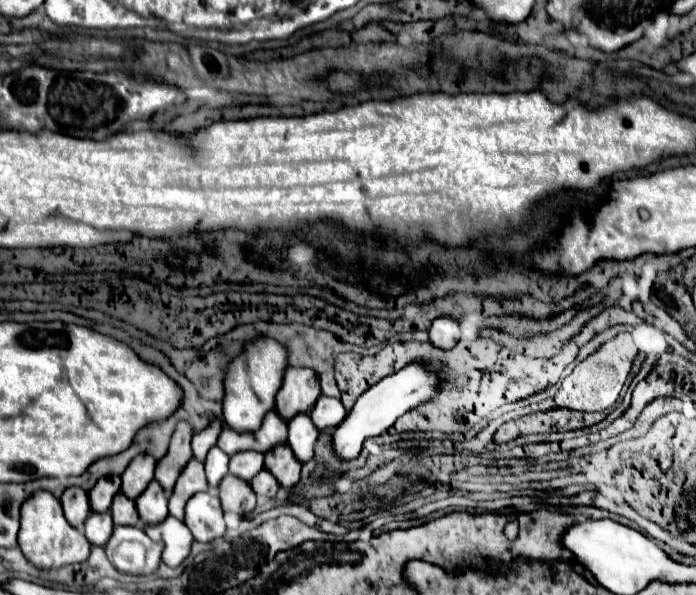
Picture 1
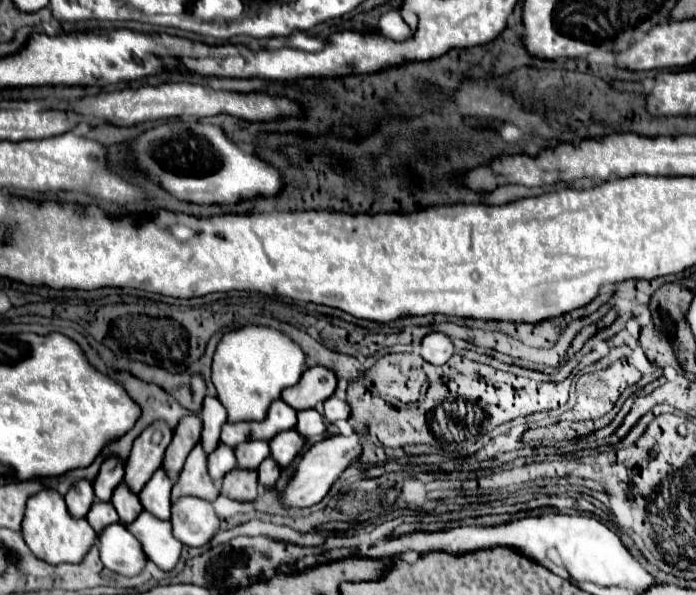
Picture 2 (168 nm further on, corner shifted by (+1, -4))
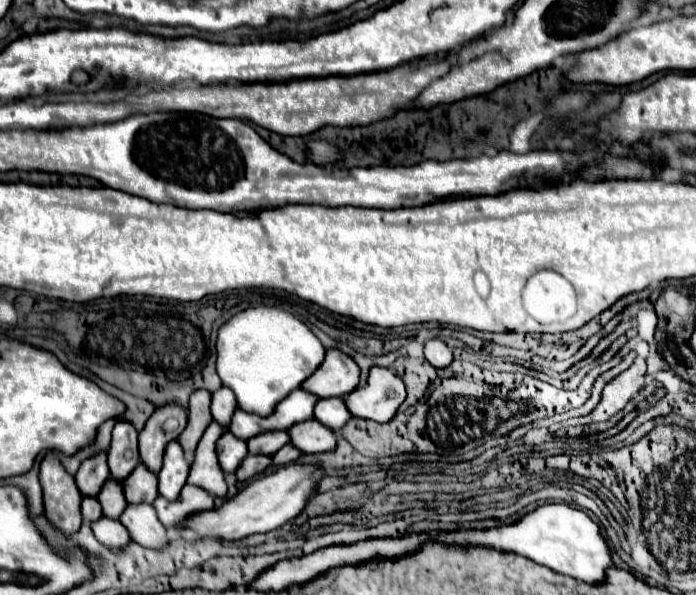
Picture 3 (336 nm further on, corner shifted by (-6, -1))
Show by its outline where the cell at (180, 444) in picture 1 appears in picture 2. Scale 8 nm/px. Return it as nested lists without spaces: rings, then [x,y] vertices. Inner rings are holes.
[[[181,418],[179,426],[173,432],[173,440],[165,450],[163,458],[163,470],[175,482],[183,470],[187,454],[193,450],[193,446],[199,442],[201,436],[201,418]]]

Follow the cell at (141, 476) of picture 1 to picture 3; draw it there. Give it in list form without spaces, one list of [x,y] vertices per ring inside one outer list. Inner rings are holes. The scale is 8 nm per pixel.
[[[164,403],[154,409],[144,429],[140,431],[140,461],[150,467],[150,471],[160,471],[166,443],[178,439],[186,427],[186,421],[188,413],[180,403]]]

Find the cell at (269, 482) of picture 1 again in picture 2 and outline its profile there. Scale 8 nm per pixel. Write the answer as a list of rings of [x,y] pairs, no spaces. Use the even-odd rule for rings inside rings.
[[[265,458],[263,462],[261,462],[261,466],[259,466],[259,470],[257,470],[257,474],[259,474],[259,484],[263,486],[263,488],[267,488],[267,490],[273,490],[275,488],[275,484],[277,484],[277,480],[279,480],[279,466],[275,464],[275,460],[273,458]]]

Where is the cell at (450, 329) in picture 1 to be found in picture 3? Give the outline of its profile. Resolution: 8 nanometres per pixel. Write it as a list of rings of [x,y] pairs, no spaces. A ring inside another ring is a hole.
[[[430,339],[424,345],[424,357],[434,367],[442,369],[442,367],[448,367],[452,363],[452,349],[444,341],[440,341],[440,339]]]

